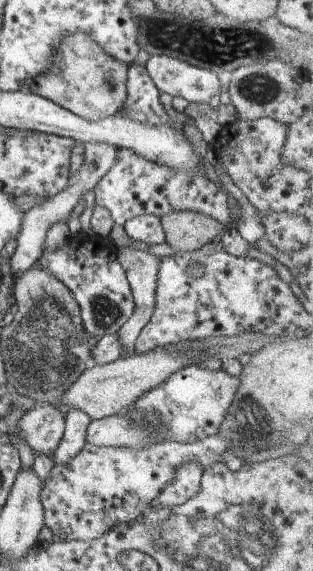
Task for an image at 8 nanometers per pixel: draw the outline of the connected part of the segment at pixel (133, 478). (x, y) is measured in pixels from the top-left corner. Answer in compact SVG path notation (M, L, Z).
M214 435L204 441L195 443L179 443L167 441L165 443L154 442L150 447L93 447L86 445L81 452L70 460L67 465L55 465L51 470L49 480L44 482L41 492L41 503L44 507L44 526L49 528L54 535L54 540L95 540L113 530L115 526L127 524L142 517L145 510L154 502L155 498L163 492L165 486L173 480L173 476L179 472L183 464L197 464L202 472L205 468L217 464L219 456L226 460L229 446L227 440Z

